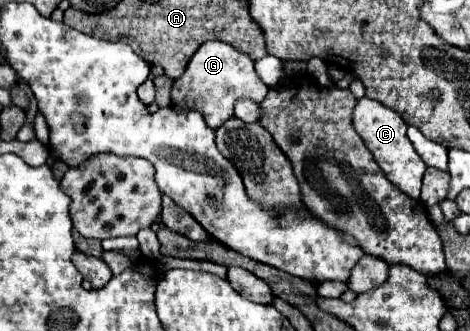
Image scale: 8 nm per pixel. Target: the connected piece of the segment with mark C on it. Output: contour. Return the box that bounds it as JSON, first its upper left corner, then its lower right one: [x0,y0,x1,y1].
[353,96,427,200]

